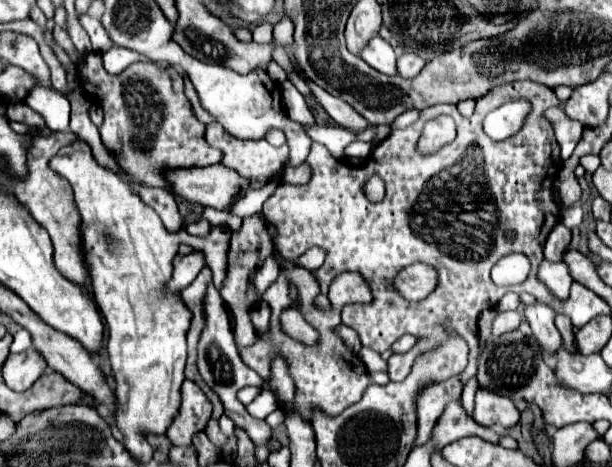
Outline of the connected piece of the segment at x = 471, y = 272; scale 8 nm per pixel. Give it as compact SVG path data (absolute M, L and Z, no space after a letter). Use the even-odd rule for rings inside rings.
M525 80L493 88L487 96L477 100L471 118L463 118L457 106L451 104L429 106L421 110L419 120L409 128L395 130L379 142L371 156L359 166L333 158L323 144L313 142L305 160L313 170L311 180L301 186L281 182L263 204L265 218L279 230L277 244L285 260L299 258L315 244L327 250L325 264L313 272L321 286L321 298L325 298L325 290L329 290L331 280L339 272L357 270L371 280L373 300L369 304L347 304L341 312L343 324L357 330L363 346L381 354L403 334L417 338L417 344L407 354L389 358L389 378L393 382L401 382L411 372L413 358L427 348L435 348L439 340L445 338L445 328L441 326L445 320L467 340L469 354L465 372L447 382L427 386L417 398L419 446L431 440L431 432L447 404L451 400L461 400L463 386L477 372L477 318L483 310L495 308L503 294L507 294L507 288L499 288L491 282L489 272L493 264L511 252L523 252L531 260L527 282L539 282L537 268L543 262L545 240L551 228L561 220L561 206L553 186L561 162L559 144L549 120L543 116L543 112L555 104L559 104L559 100L551 88ZM507 96L513 100L529 98L533 112L515 136L495 142L483 132L483 116L505 104ZM439 114L449 114L455 120L457 138L443 146L441 152L421 156L417 152L417 138L425 122ZM373 174L385 182L385 198L381 202L369 202L367 196L361 194L361 184ZM509 230L515 234L513 240L505 238ZM413 262L425 262L439 270L439 286L421 302L403 300L403 296L391 288L391 280Z

